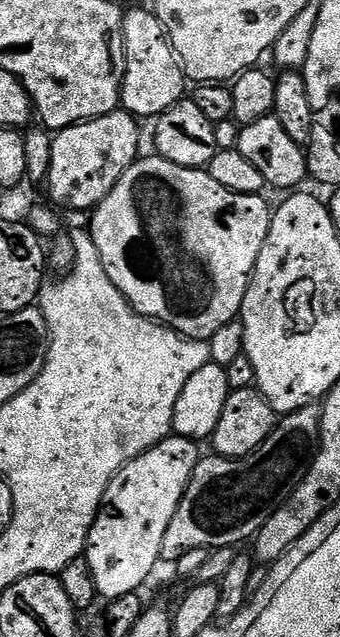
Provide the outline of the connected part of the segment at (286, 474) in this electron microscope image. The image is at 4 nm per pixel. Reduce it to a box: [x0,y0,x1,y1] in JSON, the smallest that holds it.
[160,404,321,564]

